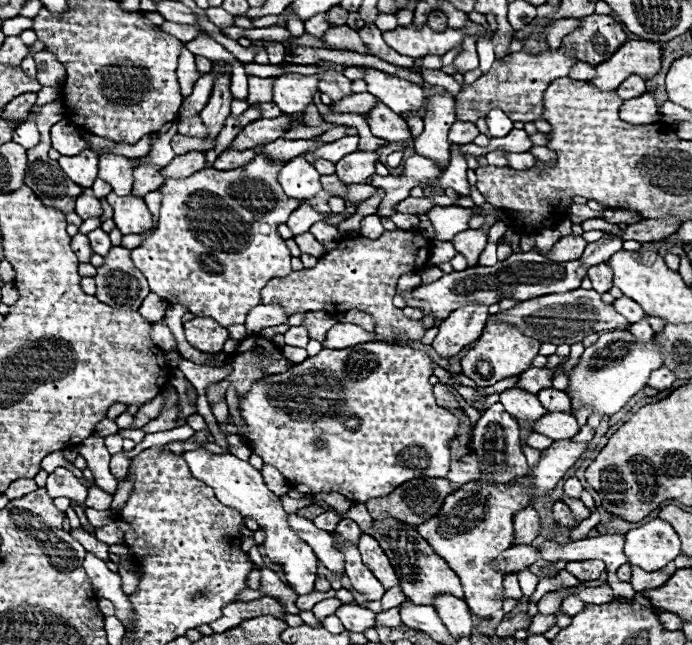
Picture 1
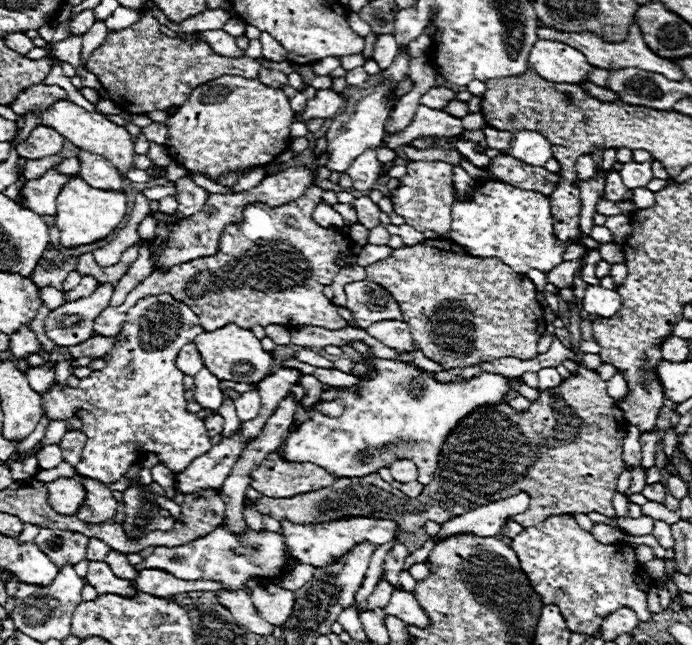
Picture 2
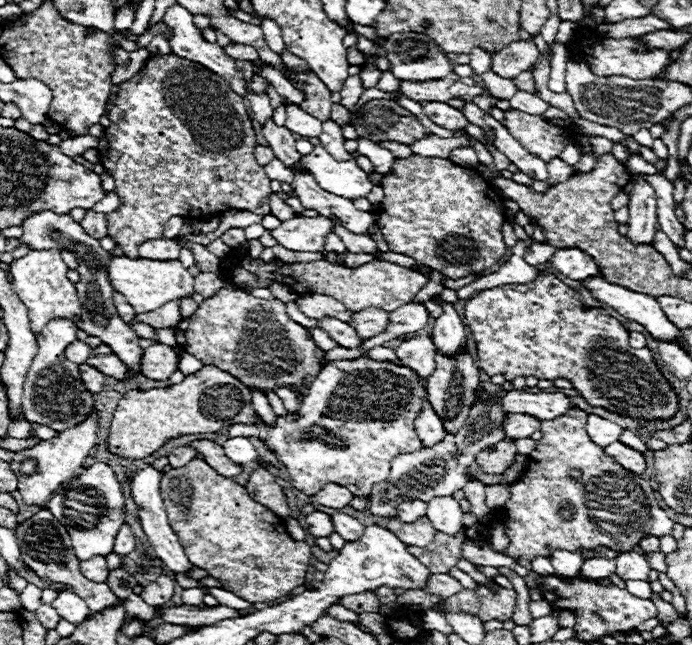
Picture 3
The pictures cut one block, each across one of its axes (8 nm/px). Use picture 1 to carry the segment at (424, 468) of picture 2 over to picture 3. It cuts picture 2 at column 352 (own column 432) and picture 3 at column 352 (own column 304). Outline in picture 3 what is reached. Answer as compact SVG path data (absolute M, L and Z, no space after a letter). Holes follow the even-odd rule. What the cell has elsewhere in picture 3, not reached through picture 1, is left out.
M370 358L334 360L326 362L318 372L318 376L310 382L308 394L300 398L298 414L278 416L274 426L266 422L234 424L230 426L228 434L232 438L254 436L262 440L286 468L292 486L304 492L306 496L318 494L326 484L332 482L344 488L356 486L358 496L368 498L372 486L388 478L394 456L424 448L414 428L414 422L422 412L424 398L426 398L426 382L408 366L394 362L378 362Z

